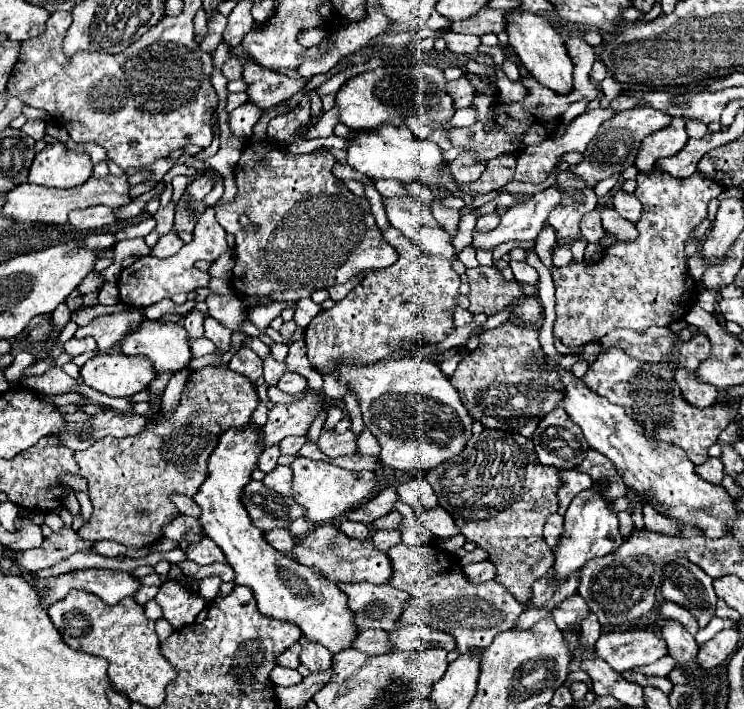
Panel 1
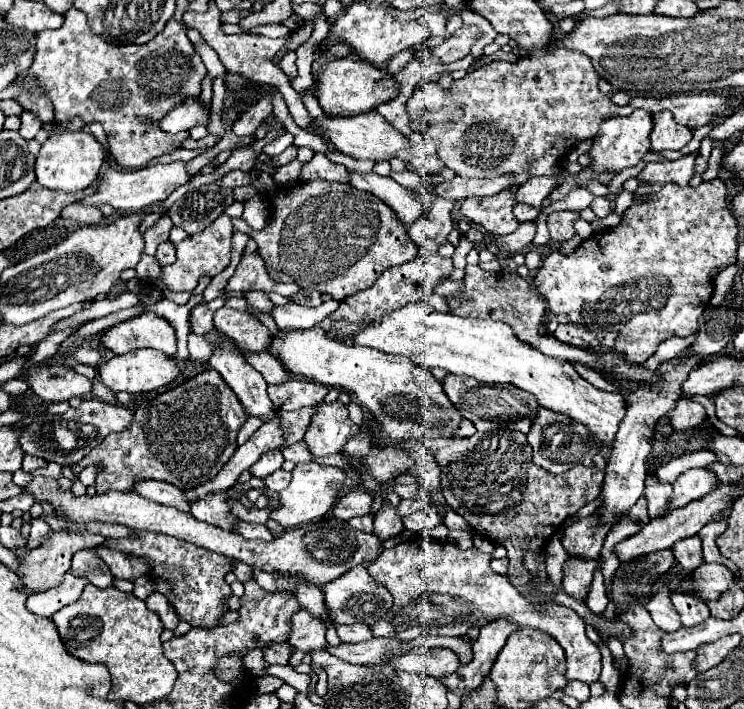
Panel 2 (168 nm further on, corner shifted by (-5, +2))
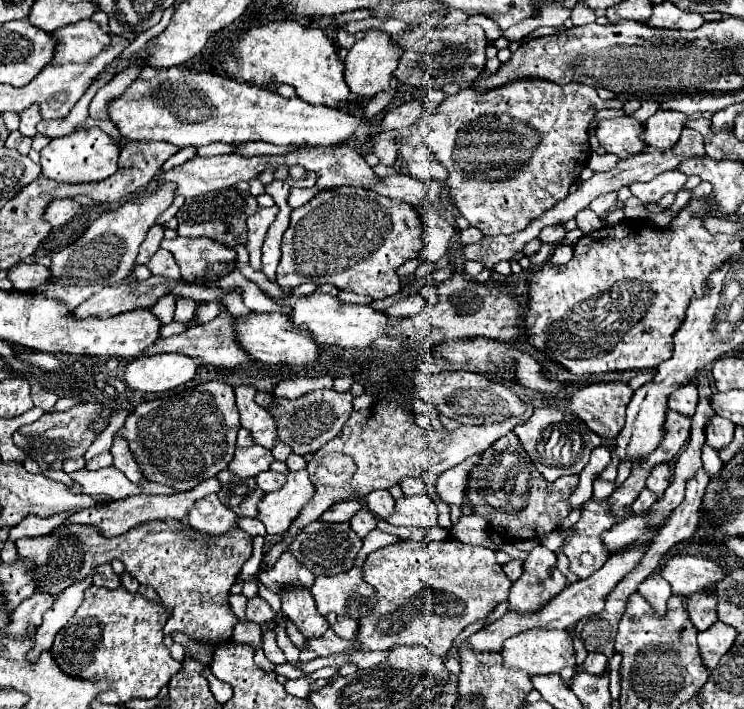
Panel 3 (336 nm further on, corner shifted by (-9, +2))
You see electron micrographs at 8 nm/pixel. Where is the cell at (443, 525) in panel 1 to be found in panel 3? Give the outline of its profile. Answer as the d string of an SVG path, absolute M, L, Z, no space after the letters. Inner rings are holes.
M425 493L417 497L401 497L395 501L393 515L389 515L385 521L391 525L429 529L437 525L437 507Z

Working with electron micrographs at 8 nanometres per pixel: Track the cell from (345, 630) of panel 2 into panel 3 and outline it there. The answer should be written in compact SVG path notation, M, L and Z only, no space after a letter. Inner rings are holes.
M341 615L341 617L337 619L337 623L331 625L331 629L333 629L335 635L341 637L341 639L353 639L355 633L357 633L357 621L351 619L351 617Z

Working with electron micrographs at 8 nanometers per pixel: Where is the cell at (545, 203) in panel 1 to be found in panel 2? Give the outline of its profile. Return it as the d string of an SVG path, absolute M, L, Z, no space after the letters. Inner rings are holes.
M635 109L631 115L627 117L611 117L611 119L605 119L601 123L601 129L599 133L595 135L595 141L593 141L593 149L589 151L589 157L591 157L591 169L581 169L579 173L567 173L565 175L565 181L561 185L557 185L551 195L549 195L549 201L555 203L555 201L561 201L565 199L571 191L575 189L587 189L587 183L593 179L593 181L599 181L599 177L603 173L617 173L621 171L623 167L633 167L637 165L643 155L651 149L651 143L649 143L649 133L651 133L651 127L653 127L653 115L645 109Z

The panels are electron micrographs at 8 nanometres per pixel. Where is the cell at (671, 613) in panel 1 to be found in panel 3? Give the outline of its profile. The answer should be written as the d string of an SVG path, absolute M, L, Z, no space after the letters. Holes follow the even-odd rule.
M705 591L705 595L689 595L685 603L691 621L699 631L709 629L717 621L717 599L713 591Z

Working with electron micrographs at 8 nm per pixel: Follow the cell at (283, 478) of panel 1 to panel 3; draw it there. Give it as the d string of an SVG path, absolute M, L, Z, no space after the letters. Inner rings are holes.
M265 471L265 473L261 473L261 475L255 477L257 485L259 485L265 493L267 493L267 491L277 491L279 487L283 487L283 485L285 485L285 479L287 479L285 473L275 473L275 471Z

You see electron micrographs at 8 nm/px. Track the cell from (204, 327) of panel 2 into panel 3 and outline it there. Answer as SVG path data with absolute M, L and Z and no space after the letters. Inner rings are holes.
M219 301L199 303L199 305L197 305L197 309L195 309L195 321L203 325L203 323L213 321L219 313L221 313L221 305L219 305Z

